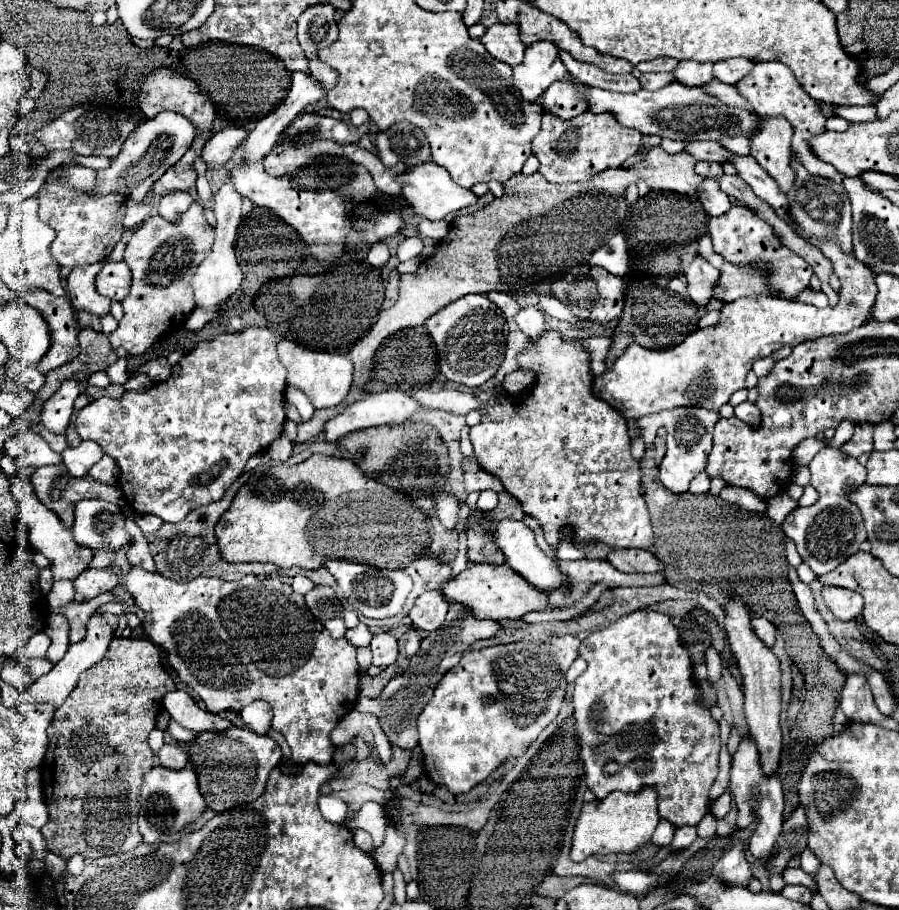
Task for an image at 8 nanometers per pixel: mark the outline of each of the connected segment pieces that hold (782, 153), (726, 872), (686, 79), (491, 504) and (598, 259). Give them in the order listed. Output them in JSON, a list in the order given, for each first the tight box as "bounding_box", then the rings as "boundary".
[{"bounding_box":[751,117,795,193],"boundary":[[[767,117],[761,119],[759,135],[751,139],[751,155],[785,193],[795,181],[795,171],[791,167],[791,137],[793,129],[787,119]]]},{"bounding_box":[713,845,753,883],"boundary":[[[729,845],[723,857],[717,861],[713,875],[721,875],[725,883],[747,883],[753,877],[753,867],[747,861],[747,855],[741,845]]]},{"bounding_box":[673,61,713,85],"boundary":[[[681,61],[677,63],[673,77],[681,83],[689,85],[705,85],[713,77],[713,65],[711,63],[697,63],[697,61]]]},{"bounding_box":[477,489,497,511],"boundary":[[[491,489],[481,491],[479,501],[477,501],[477,507],[479,507],[481,511],[491,511],[491,509],[495,509],[495,505],[497,505],[497,493],[491,491]]]},{"bounding_box":[591,233,629,275],"boundary":[[[618,233],[613,235],[593,257],[591,257],[591,265],[599,265],[603,269],[607,269],[613,275],[625,275],[627,265],[629,265],[629,257],[627,257],[627,245],[623,235]]]}]

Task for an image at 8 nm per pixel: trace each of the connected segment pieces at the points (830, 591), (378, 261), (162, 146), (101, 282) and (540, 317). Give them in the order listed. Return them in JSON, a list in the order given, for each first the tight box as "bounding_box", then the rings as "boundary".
[{"bounding_box":[821,587,863,621],"boundary":[[[823,587],[821,591],[825,605],[841,621],[853,621],[863,609],[863,597],[843,587]]]},{"bounding_box":[367,245,389,267],"boundary":[[[373,245],[373,247],[369,249],[369,253],[367,253],[367,263],[373,265],[373,267],[381,267],[381,265],[387,261],[387,257],[389,257],[387,249],[381,251],[379,245]]]},{"bounding_box":[89,111,193,203],"boundary":[[[163,111],[155,119],[147,119],[133,131],[133,135],[129,135],[129,139],[125,139],[119,155],[111,159],[111,165],[97,171],[97,183],[89,195],[99,197],[109,195],[109,191],[117,191],[117,195],[127,195],[135,203],[145,203],[153,183],[183,157],[183,153],[191,147],[193,137],[193,123],[179,113]]]},{"bounding_box":[97,261,131,301],"boundary":[[[107,261],[97,275],[97,291],[115,301],[125,299],[125,295],[129,293],[129,283],[131,283],[129,267],[123,261],[121,263]]]},{"bounding_box":[515,307,547,339],"boundary":[[[525,307],[517,313],[515,317],[519,329],[529,335],[531,339],[537,339],[537,335],[543,335],[547,331],[547,323],[545,323],[545,315],[535,309],[535,307]]]}]

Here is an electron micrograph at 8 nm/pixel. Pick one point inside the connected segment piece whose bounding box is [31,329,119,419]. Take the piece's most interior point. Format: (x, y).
(96, 354)

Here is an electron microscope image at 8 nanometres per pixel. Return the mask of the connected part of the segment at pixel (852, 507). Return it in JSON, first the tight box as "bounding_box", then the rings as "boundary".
{"bounding_box":[783,447,867,575],"boundary":[[[835,447],[821,449],[813,461],[809,463],[811,469],[811,485],[817,489],[819,499],[811,507],[797,507],[793,509],[787,519],[783,521],[783,531],[797,543],[797,551],[805,563],[815,571],[815,575],[825,575],[833,571],[839,563],[859,551],[859,545],[867,539],[865,523],[861,519],[861,511],[857,505],[849,501],[847,491],[853,487],[865,485],[867,471],[857,459],[841,453]]]}

